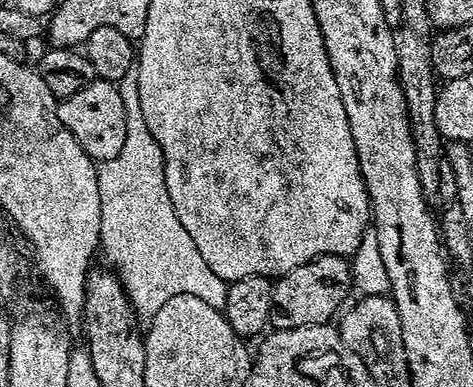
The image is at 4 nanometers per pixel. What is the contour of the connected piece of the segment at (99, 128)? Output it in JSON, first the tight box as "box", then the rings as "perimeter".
{"box":[57,79,127,163],"perimeter":[[[100,79],[91,82],[83,91],[64,98],[58,104],[57,114],[63,127],[75,135],[79,147],[83,147],[95,163],[115,159],[115,155],[123,151],[123,143],[127,143],[127,111],[123,111],[123,98],[114,82]]]}

